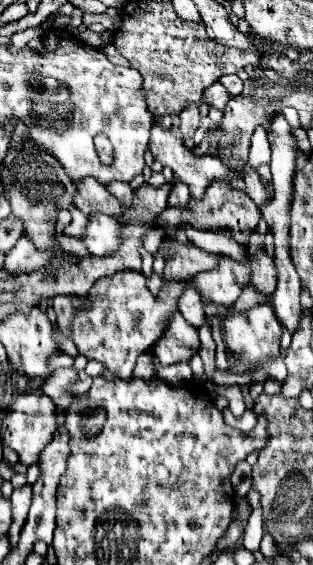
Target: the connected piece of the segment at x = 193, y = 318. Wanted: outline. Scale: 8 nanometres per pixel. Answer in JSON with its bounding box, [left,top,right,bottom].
[178,287,206,329]

